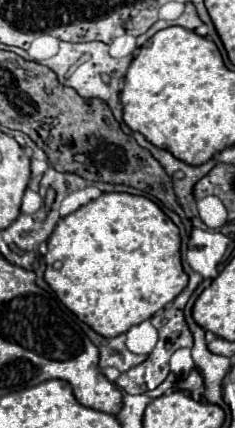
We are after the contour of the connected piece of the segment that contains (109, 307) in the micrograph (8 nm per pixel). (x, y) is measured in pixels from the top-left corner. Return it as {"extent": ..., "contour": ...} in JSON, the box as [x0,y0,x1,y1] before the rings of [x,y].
{"extent":[44,193,188,339],"contour":[[[102,193],[98,199],[90,201],[78,211],[62,217],[48,239],[48,253],[44,255],[44,261],[44,279],[58,295],[58,299],[80,321],[108,339],[122,335],[136,323],[150,319],[188,283],[188,275],[184,273],[180,257],[178,227],[154,201],[130,193]]]}

